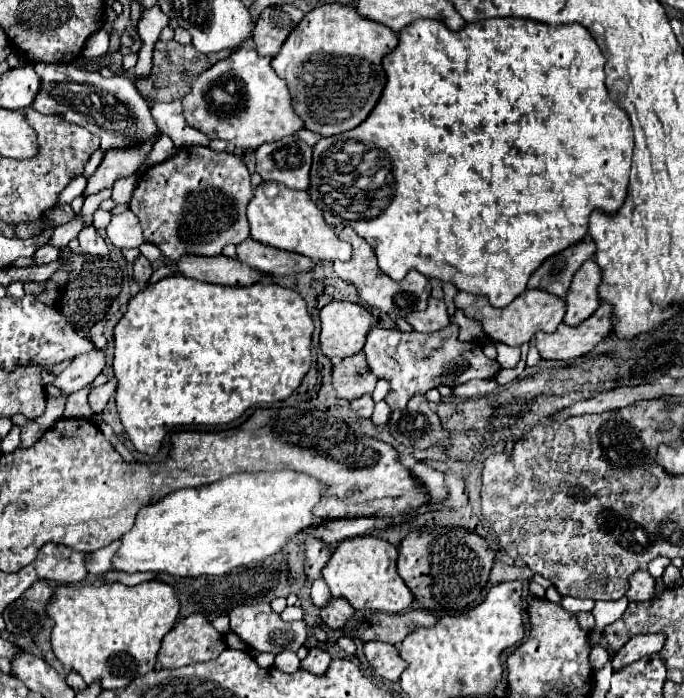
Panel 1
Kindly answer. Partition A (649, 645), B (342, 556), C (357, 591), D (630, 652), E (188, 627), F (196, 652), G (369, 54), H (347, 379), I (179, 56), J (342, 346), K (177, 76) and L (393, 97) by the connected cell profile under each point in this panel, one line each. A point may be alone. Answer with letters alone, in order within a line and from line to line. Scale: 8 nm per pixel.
A D
B C
E F
G
H
I K
J
L

